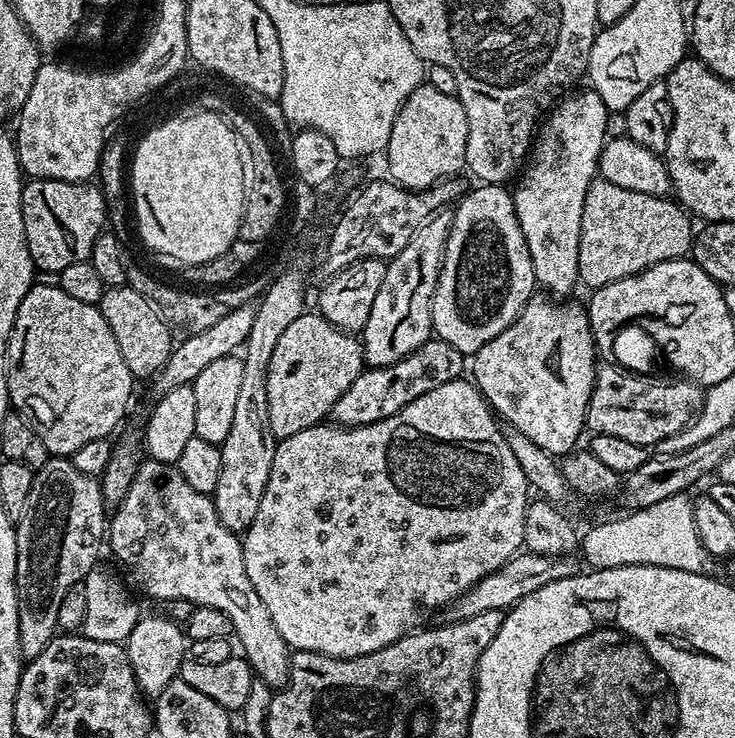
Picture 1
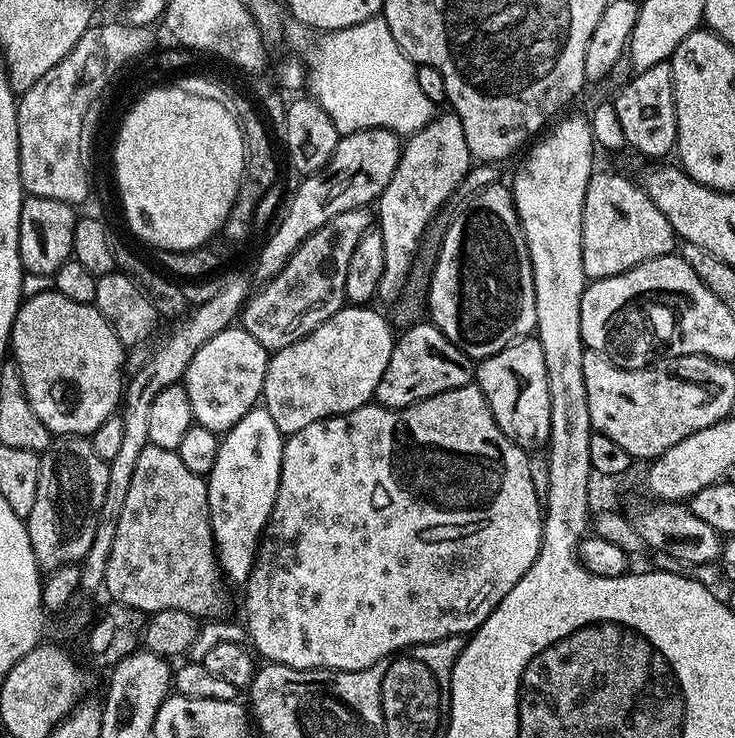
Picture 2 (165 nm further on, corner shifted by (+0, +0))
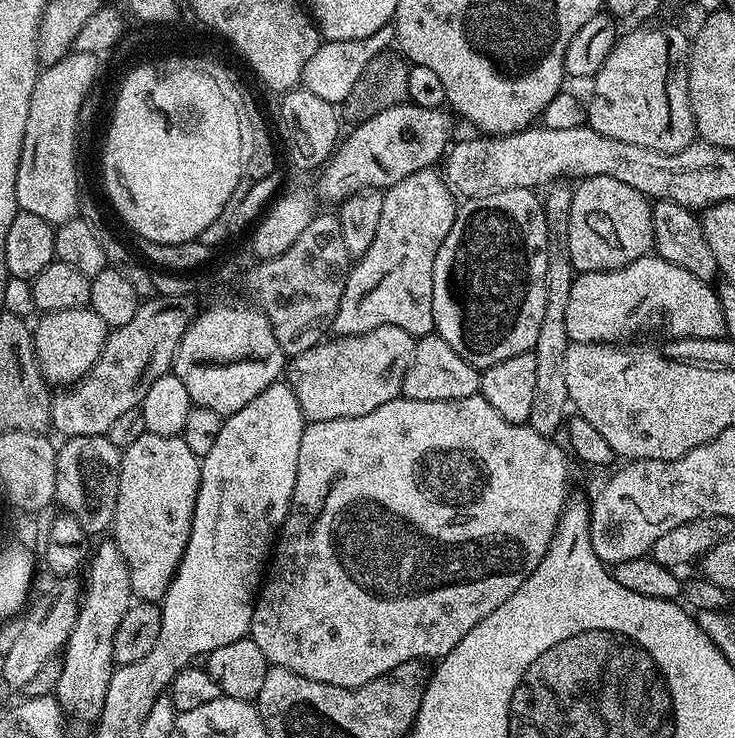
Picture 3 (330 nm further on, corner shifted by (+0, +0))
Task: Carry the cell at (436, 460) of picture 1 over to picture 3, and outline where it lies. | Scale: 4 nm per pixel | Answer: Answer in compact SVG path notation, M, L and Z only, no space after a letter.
M479 394L457 400L427 400L426 402L397 398L378 406L378 410L370 410L370 414L362 414L358 418L334 418L333 420L314 420L305 423L302 440L298 442L298 466L288 513L275 537L274 551L271 553L266 575L263 577L256 602L252 605L250 638L258 646L258 650L262 650L269 665L285 668L302 678L310 678L314 682L326 682L330 686L342 686L343 688L357 688L366 686L374 678L394 670L394 666L407 660L436 662L446 654L450 654L450 650L454 650L454 646L458 646L458 642L462 642L462 638L466 638L466 634L470 634L470 630L475 624L482 622L482 618L494 614L494 610L498 610L498 606L502 606L502 602L506 602L506 598L510 598L510 594L514 594L514 590L518 590L518 586L522 586L522 582L535 570L538 562L542 562L546 550L552 545L552 535L570 495L570 489L568 489L569 457L566 455L565 449L561 445L560 449L555 442L555 439L536 433L528 424L506 422L506 418L502 418L502 414L498 414L498 410L494 410L494 406L490 406L490 402L486 402L486 398Z

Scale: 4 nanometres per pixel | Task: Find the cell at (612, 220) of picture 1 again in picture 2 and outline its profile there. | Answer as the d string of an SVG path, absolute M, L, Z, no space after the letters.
M593 171L582 206L582 266L589 281L622 274L634 266L677 251L678 237L666 214L650 202L639 183L616 172Z

